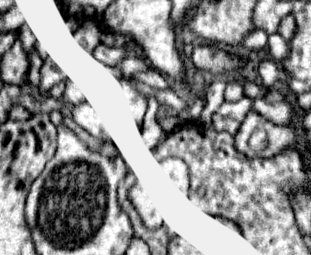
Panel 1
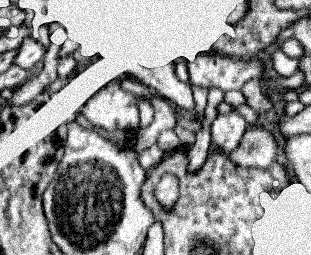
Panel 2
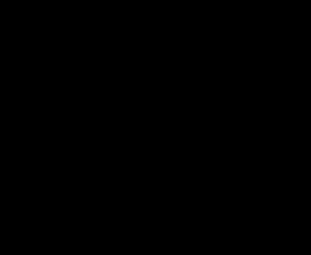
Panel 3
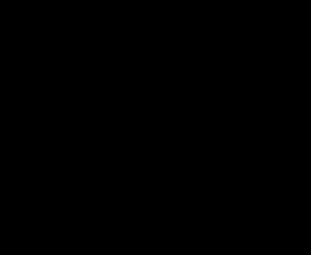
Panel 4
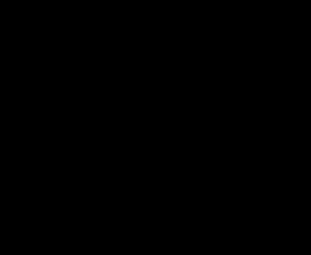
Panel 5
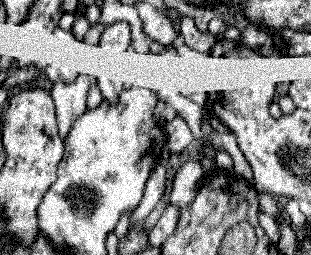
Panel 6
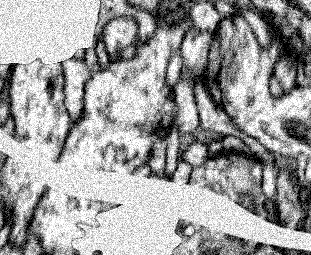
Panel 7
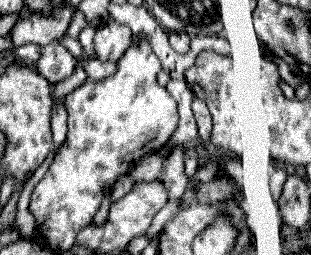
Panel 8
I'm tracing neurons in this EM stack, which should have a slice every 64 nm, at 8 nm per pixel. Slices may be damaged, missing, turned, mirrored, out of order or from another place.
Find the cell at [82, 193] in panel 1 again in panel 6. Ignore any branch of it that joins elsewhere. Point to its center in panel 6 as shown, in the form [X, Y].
[110, 154]

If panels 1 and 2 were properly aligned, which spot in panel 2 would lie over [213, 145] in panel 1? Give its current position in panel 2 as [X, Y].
[207, 158]

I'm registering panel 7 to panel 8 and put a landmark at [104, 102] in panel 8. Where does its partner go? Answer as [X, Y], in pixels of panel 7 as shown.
[120, 82]

